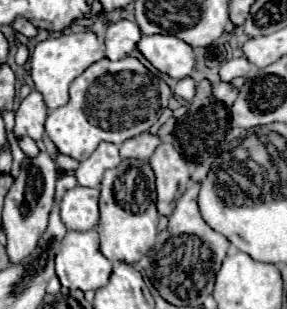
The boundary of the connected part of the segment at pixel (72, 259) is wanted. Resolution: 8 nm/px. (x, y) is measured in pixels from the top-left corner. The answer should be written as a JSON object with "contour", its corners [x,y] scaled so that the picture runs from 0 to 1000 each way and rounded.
{"contour":[[[237,748],[195,825],[195,883],[237,935],[348,935],[376,916],[390,851],[341,806],[341,748]]]}

